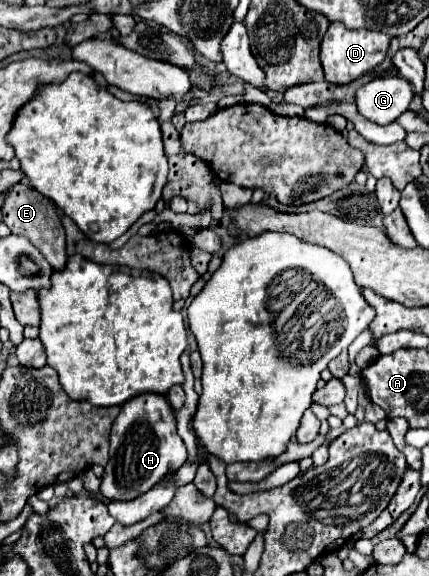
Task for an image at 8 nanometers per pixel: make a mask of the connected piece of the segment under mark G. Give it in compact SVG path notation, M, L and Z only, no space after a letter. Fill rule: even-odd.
M375 78L361 86L355 96L359 114L375 124L395 122L411 104L413 86L405 78Z

